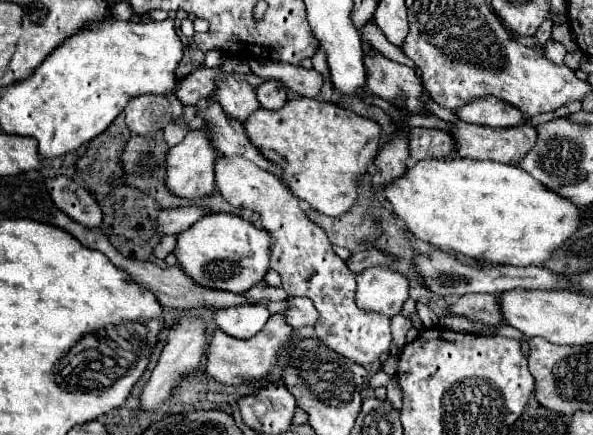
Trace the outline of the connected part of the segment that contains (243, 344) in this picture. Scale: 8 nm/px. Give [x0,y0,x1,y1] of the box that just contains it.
[207,313,293,385]

